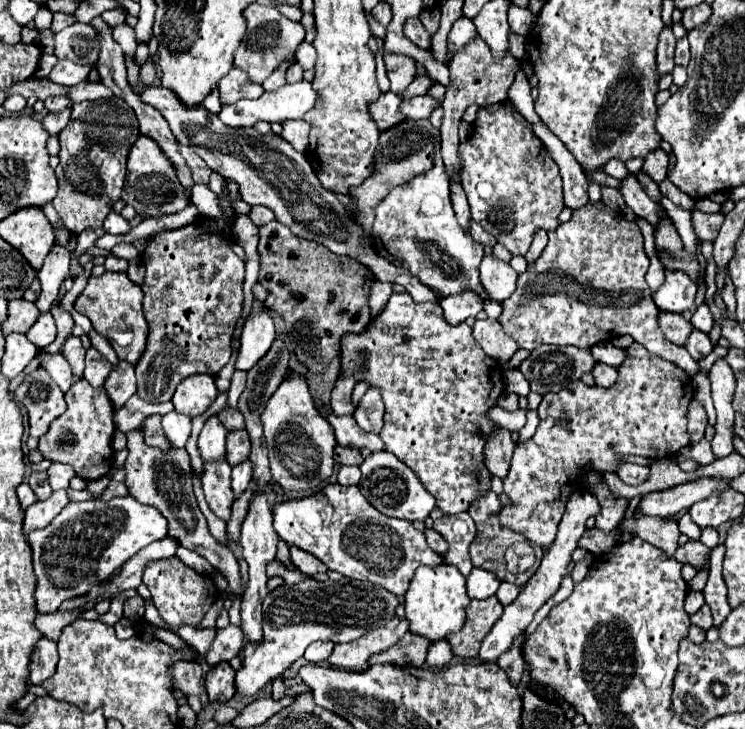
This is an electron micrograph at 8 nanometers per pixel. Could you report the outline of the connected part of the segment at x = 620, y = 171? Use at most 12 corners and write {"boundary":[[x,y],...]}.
{"boundary":[[611,159],[605,165],[605,173],[615,179],[629,175],[625,163]]}

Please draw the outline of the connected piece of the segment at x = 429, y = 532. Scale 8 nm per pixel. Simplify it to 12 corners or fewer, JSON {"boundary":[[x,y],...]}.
{"boundary":[[425,529],[427,545],[445,555],[447,543],[437,531]]}

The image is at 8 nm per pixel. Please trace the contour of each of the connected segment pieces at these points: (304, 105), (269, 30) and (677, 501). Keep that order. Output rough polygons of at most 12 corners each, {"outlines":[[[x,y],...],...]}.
{"outlines":[[[309,81],[225,105],[227,127],[301,119],[315,105]],[[251,3],[235,67],[263,83],[305,39],[275,7]],[[697,479],[647,493],[641,515],[675,515],[713,491],[729,489],[729,479]]]}

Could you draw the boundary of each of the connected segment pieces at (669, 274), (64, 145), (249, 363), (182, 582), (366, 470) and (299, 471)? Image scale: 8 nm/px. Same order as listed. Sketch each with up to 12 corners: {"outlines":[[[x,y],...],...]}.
{"outlines":[[[665,271],[653,293],[659,311],[693,307],[697,285],[681,271]],[[117,97],[73,105],[59,133],[69,233],[101,227],[139,137]],[[269,311],[253,313],[241,333],[235,369],[249,371],[271,347]],[[177,557],[147,563],[142,582],[169,625],[199,625],[213,579]],[[391,453],[363,461],[361,493],[387,517],[425,521],[435,509]],[[301,375],[267,401],[273,481],[317,489],[335,467],[333,427]]]}

